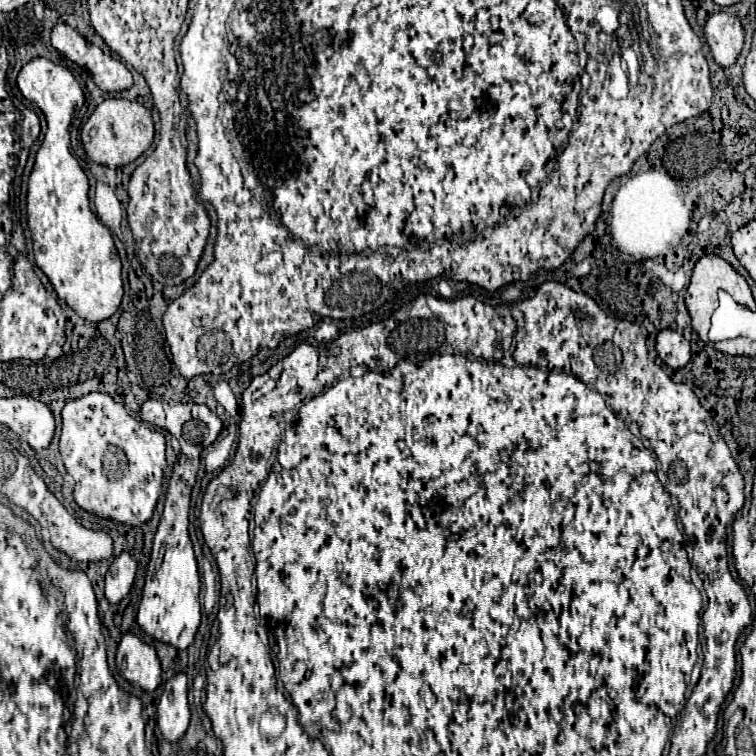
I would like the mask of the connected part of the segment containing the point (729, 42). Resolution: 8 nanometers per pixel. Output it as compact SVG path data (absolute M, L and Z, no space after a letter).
M712 14L704 26L704 36L718 66L728 68L736 62L744 44L744 28L734 14Z

